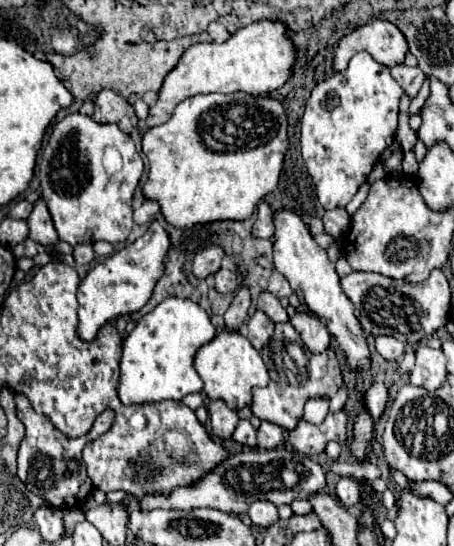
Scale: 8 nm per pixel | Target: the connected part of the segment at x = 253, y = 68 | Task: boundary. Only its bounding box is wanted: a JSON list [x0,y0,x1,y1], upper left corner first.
[132,21,296,151]

